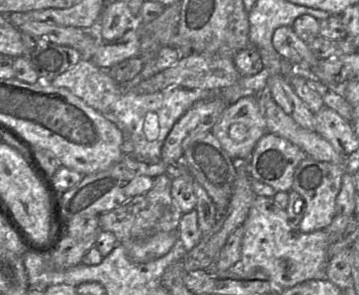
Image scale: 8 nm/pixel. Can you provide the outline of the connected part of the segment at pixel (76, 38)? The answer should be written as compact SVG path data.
M27 21L18 27L22 33L38 39L46 39L58 45L69 46L76 49L82 59L93 63L95 66L108 70L112 66L139 55L139 37L137 28L132 28L117 40L103 40L95 28L77 28L72 26L61 26L53 22Z

